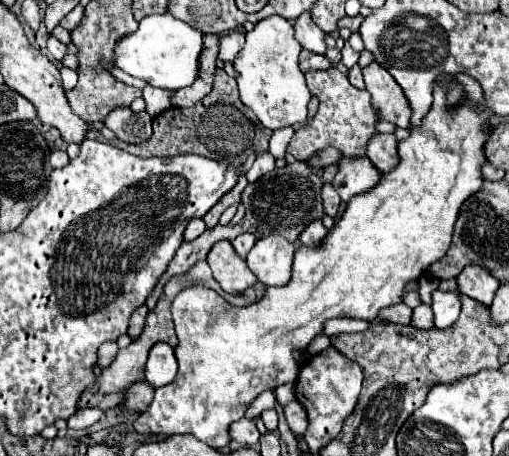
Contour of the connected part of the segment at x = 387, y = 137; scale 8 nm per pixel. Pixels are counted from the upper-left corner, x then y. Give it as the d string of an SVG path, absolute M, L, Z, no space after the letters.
M377 133L367 145L367 157L377 167L379 173L389 173L397 167L397 137L393 133Z

